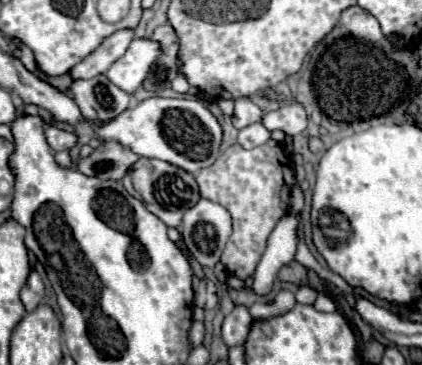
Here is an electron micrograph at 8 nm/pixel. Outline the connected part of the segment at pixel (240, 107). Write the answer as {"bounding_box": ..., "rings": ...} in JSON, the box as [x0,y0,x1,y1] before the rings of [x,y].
{"bounding_box":[233,98,263,128],"rings":[[[239,98],[235,100],[235,112],[233,112],[233,126],[235,128],[245,128],[249,124],[261,122],[263,112],[259,106],[255,106],[249,98]]]}

